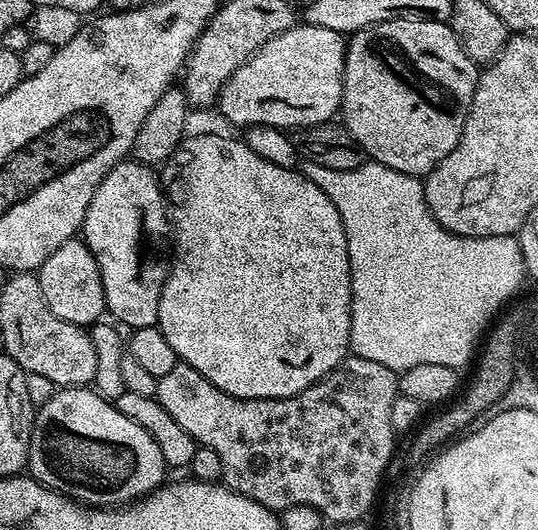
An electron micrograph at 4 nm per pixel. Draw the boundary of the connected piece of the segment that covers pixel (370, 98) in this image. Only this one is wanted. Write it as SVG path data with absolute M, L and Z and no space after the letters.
M383 21L376 23L373 27L364 27L362 31L354 31L348 36L345 45L345 68L343 69L343 97L341 98L340 118L343 126L349 130L349 136L354 139L357 146L372 162L382 163L391 169L399 169L399 173L424 177L459 145L459 137L463 133L463 125L467 121L467 113L471 109L471 101L475 97L477 88L477 77L479 74L478 64L473 62L471 57L461 48L461 42L455 37L452 27L448 22L439 21Z

